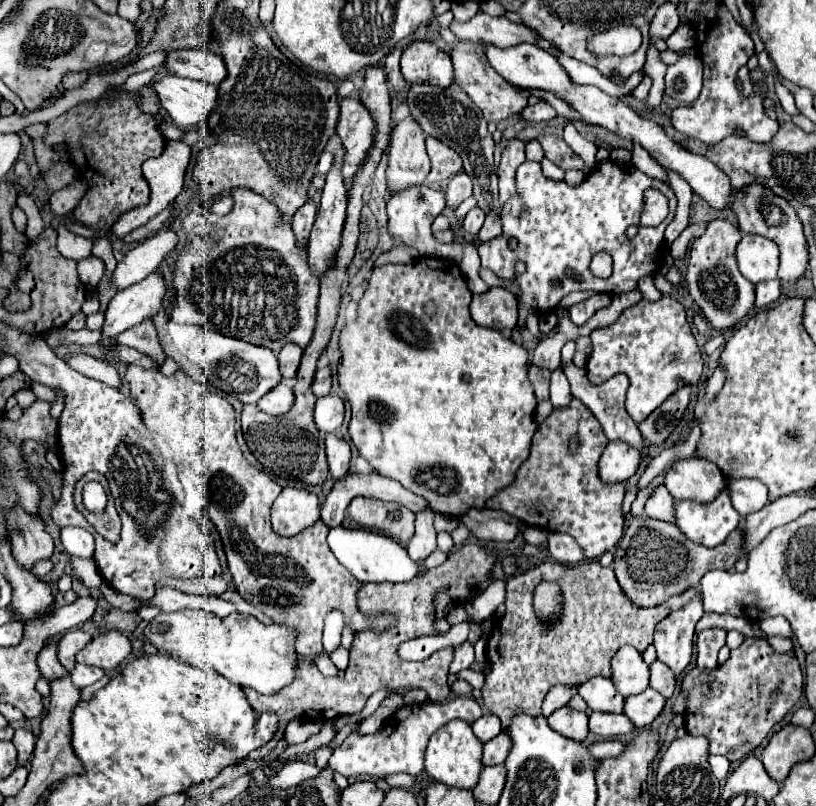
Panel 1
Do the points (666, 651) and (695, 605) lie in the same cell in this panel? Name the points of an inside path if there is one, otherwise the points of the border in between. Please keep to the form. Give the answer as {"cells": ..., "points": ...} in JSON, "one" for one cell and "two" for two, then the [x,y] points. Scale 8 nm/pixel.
{"cells":"one","points":[[673,635]]}

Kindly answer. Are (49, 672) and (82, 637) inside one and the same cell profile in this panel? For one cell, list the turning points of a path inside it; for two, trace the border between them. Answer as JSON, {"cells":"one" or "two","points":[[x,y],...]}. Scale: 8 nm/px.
{"cells":"two","points":[[59,637],[59,662],[66,668],[66,671],[69,672]]}

